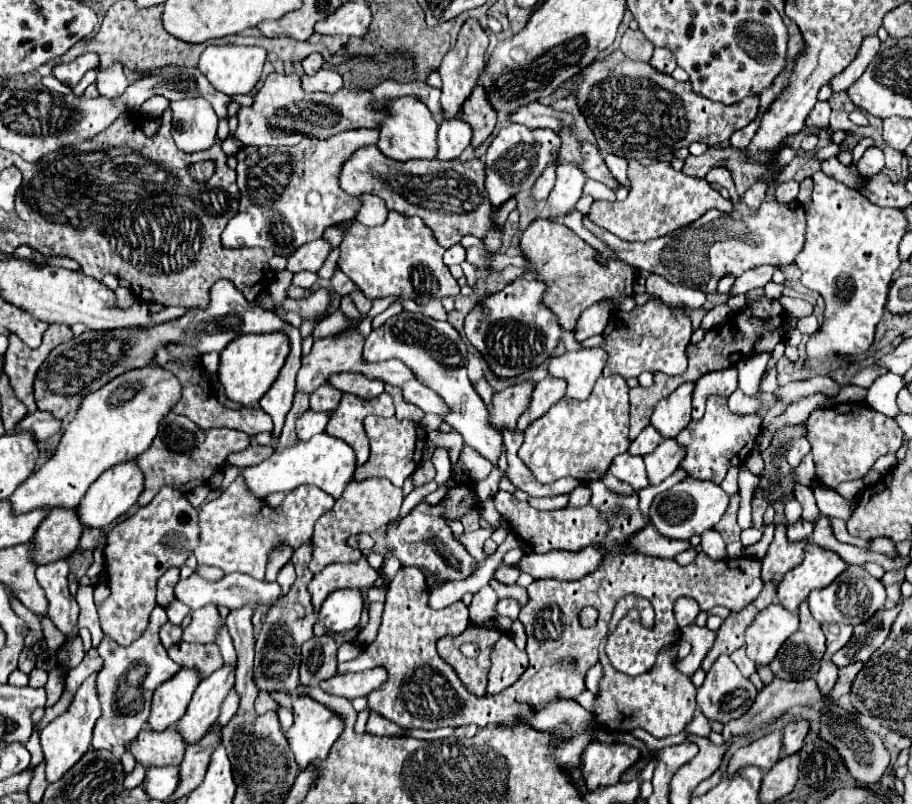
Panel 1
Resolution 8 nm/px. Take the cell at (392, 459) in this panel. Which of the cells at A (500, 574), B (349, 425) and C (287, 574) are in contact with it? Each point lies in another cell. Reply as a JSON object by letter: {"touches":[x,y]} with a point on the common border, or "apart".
{"A":"apart","B":{"touches":[366,433]},"C":"apart"}

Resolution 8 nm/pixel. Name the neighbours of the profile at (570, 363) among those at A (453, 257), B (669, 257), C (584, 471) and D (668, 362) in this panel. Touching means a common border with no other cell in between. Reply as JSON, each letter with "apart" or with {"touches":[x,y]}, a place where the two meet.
{"A":"apart","B":"apart","C":{"touches":[589,394]},"D":{"touches":[606,354]}}

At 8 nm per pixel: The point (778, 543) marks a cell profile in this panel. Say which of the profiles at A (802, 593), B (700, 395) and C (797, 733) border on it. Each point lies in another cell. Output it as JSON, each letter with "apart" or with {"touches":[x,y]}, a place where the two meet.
{"A":{"touches":[796,565]},"B":"apart","C":"apart"}

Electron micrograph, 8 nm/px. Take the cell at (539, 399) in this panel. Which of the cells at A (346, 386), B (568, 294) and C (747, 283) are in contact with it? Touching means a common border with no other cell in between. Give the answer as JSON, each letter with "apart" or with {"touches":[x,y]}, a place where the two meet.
{"A":"apart","B":"apart","C":"apart"}

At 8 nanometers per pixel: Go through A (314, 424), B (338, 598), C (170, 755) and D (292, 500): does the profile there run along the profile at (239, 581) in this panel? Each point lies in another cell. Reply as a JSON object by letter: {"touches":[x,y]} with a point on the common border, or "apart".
{"A":"apart","B":"apart","C":"apart","D":{"touches":[246,574]}}

